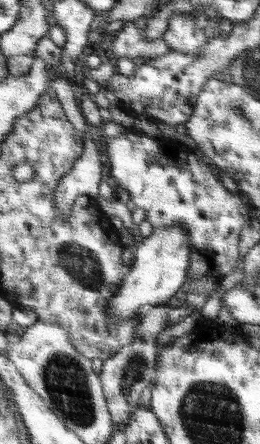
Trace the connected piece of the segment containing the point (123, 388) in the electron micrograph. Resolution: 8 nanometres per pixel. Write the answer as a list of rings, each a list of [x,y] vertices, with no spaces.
[[[187,300],[181,304],[171,302],[164,305],[147,305],[140,320],[141,324],[137,326],[137,336],[129,344],[123,345],[111,358],[102,362],[102,370],[98,377],[102,382],[106,405],[114,423],[123,425],[128,422],[129,415],[139,408],[141,392],[155,378],[158,358],[155,340],[159,331],[165,324],[174,324],[195,312],[197,311],[191,309]]]

